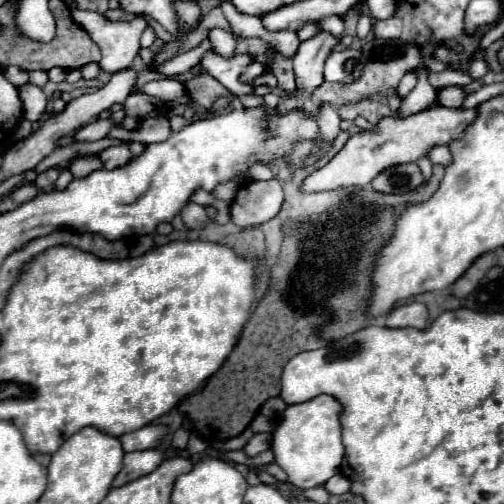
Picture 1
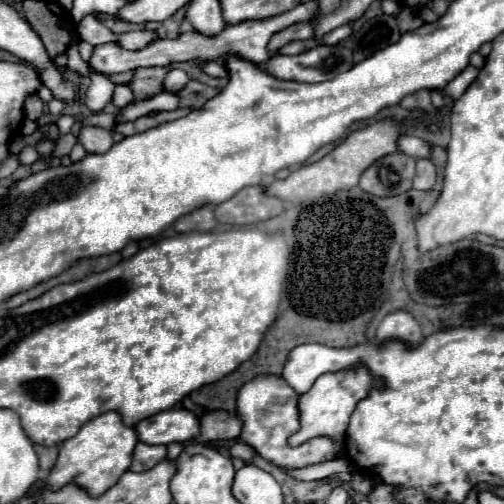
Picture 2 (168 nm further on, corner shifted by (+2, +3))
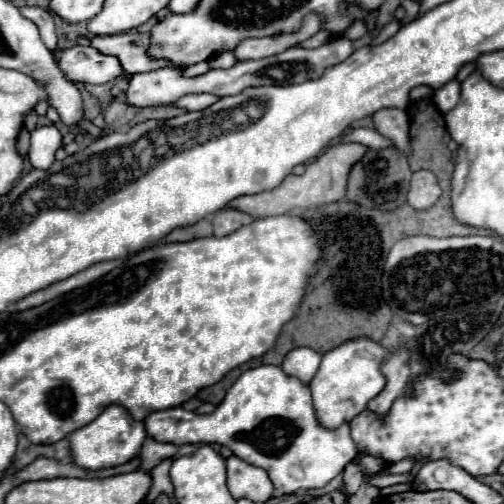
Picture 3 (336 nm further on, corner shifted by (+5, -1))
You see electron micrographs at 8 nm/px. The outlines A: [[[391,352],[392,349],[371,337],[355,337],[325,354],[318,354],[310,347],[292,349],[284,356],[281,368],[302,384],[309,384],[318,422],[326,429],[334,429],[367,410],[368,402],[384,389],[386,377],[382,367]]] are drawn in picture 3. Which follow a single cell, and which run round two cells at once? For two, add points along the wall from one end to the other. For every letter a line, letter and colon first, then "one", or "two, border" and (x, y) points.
A: two, border (323, 354), (317, 369), (309, 384)

